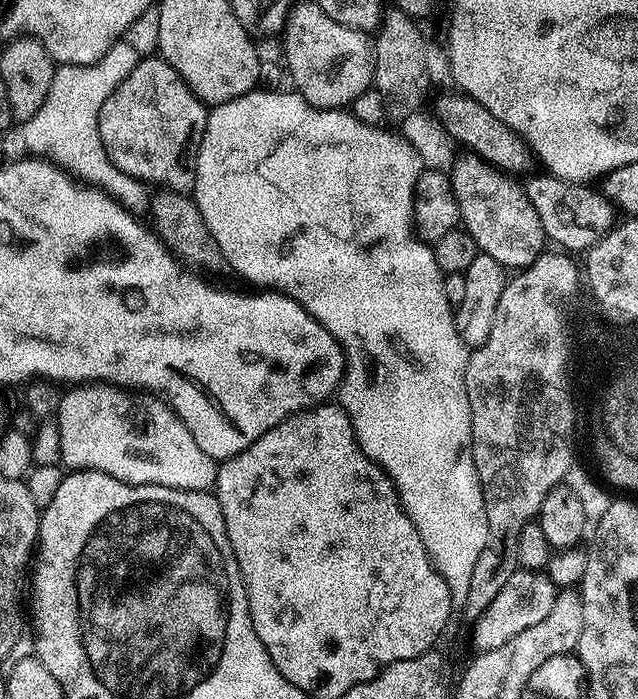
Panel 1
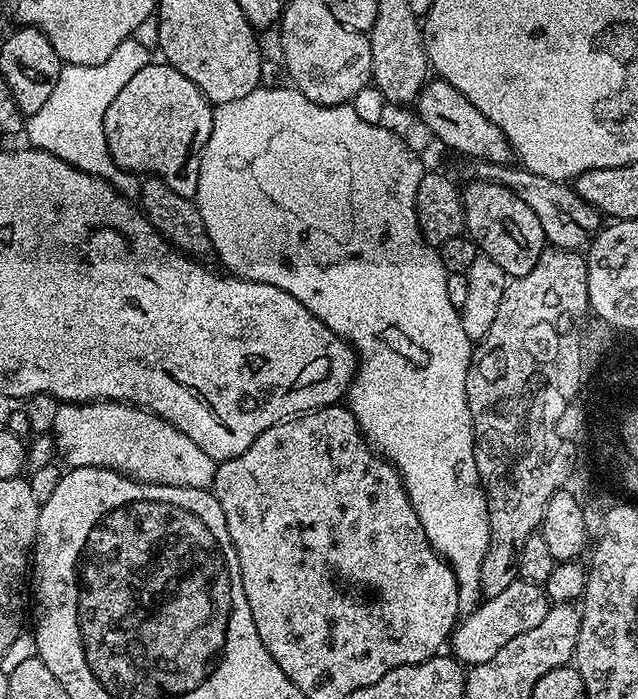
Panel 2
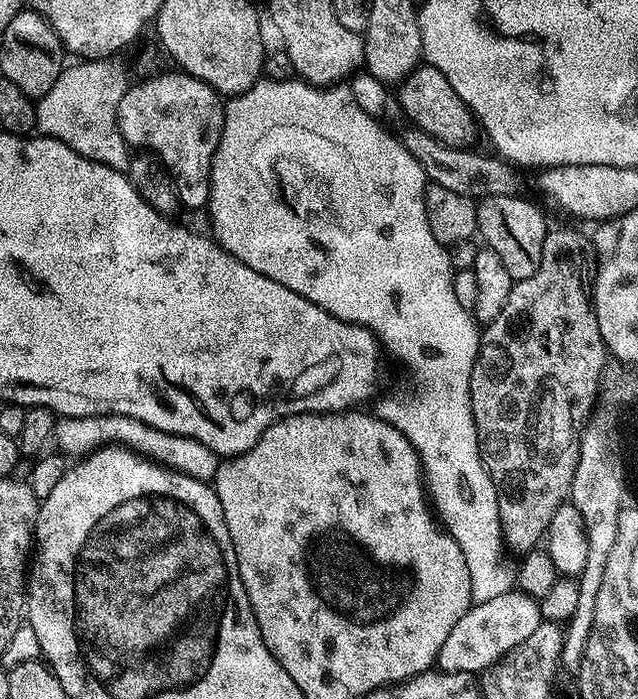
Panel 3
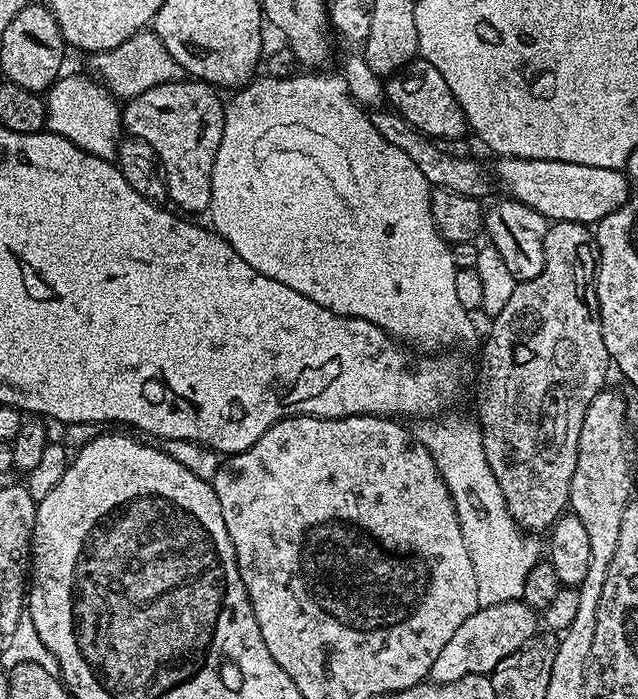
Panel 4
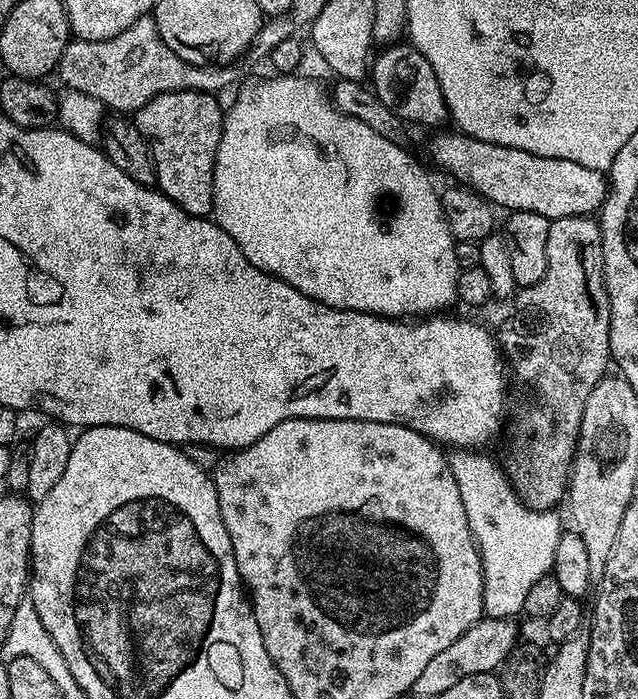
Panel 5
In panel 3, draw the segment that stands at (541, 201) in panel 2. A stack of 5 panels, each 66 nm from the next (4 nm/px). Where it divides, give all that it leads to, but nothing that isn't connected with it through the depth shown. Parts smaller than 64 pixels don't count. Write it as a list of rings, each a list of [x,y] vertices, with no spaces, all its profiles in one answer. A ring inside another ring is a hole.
[[[415,126],[409,127],[409,129],[408,134],[403,137],[404,145],[423,166],[425,177],[431,183],[473,198],[521,195],[520,185],[524,182],[522,176],[524,174],[511,161],[494,154],[491,154],[492,156],[480,154],[472,148],[447,147]]]

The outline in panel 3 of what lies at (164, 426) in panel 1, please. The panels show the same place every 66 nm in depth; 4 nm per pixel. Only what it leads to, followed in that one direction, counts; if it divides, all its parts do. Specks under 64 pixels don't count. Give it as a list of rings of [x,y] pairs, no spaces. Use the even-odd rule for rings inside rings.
[[[66,416],[57,419],[54,444],[57,444],[61,448],[57,449],[68,458],[71,456],[76,456],[72,458],[83,458],[89,452],[95,452],[97,448],[119,446],[161,468],[169,468],[184,476],[205,482],[215,481],[216,471],[221,461],[221,457],[206,446],[202,446],[202,442],[191,440],[185,436],[166,434],[132,416]]]

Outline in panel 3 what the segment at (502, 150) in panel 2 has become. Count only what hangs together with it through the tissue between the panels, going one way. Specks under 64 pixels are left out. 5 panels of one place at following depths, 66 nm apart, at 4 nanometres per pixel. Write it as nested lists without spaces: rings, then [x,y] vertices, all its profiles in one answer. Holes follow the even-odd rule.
[[[421,66],[408,75],[398,88],[398,99],[400,112],[412,119],[411,123],[415,127],[433,136],[440,144],[445,144],[452,148],[471,149],[476,143],[476,132],[478,136],[478,125],[472,111],[454,94],[454,86],[442,78],[442,74],[437,68],[431,66]]]

